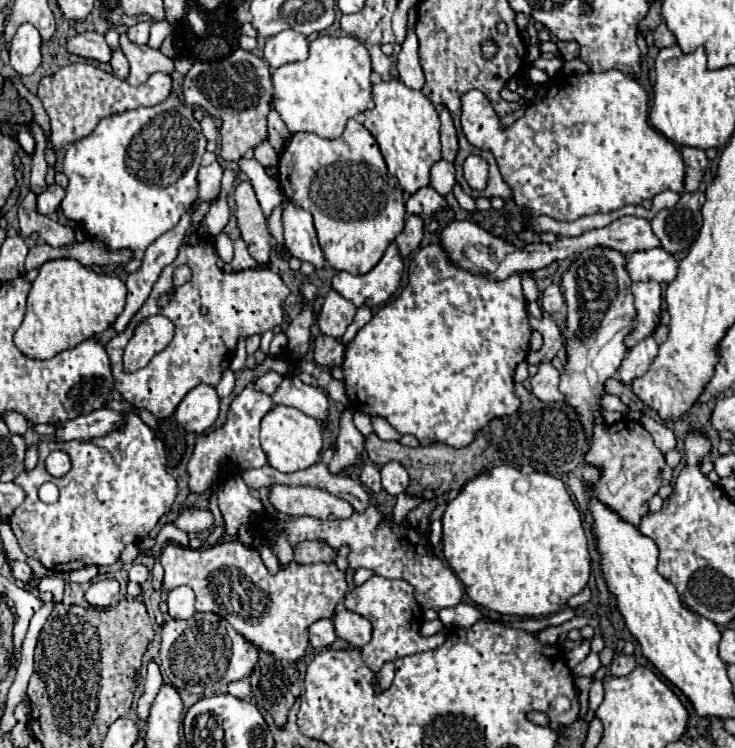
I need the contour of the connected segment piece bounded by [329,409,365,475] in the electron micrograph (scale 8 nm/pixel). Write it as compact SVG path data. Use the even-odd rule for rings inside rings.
M345 409L341 413L339 437L335 441L335 457L329 463L331 473L341 473L345 467L361 465L361 453L365 451L365 437L353 423L353 411Z

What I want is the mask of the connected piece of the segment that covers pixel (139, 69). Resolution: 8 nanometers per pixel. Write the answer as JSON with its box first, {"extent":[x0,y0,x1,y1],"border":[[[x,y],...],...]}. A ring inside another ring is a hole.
{"extent":[119,33,173,85],"border":[[[125,33],[119,39],[119,47],[131,65],[131,73],[127,79],[131,85],[141,85],[149,75],[153,75],[157,71],[161,71],[161,73],[173,71],[173,61],[169,57],[165,57],[159,49],[133,45],[133,43],[129,43],[129,37]]]}

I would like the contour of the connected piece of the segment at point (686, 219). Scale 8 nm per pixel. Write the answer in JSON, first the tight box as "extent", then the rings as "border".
{"extent":[651,191,701,253],"border":[[[701,191],[685,193],[673,209],[663,209],[655,215],[651,227],[667,253],[693,245],[701,229],[701,203]]]}

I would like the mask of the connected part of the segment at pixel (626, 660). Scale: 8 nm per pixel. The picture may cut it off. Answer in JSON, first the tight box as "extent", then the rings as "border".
{"extent":[611,655,635,677],"border":[[[619,655],[611,663],[611,675],[625,677],[635,669],[635,657],[633,655]]]}

